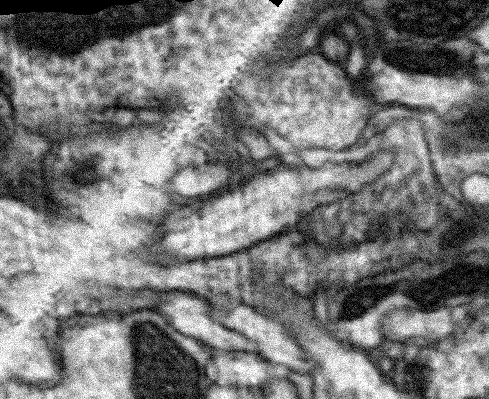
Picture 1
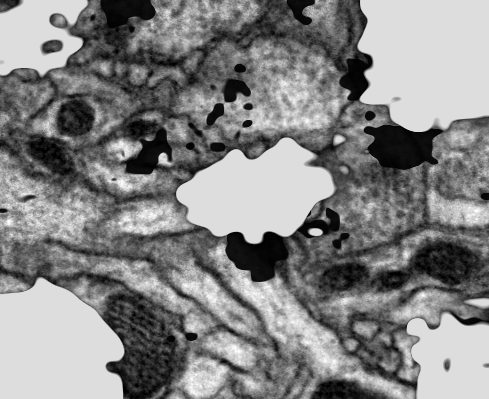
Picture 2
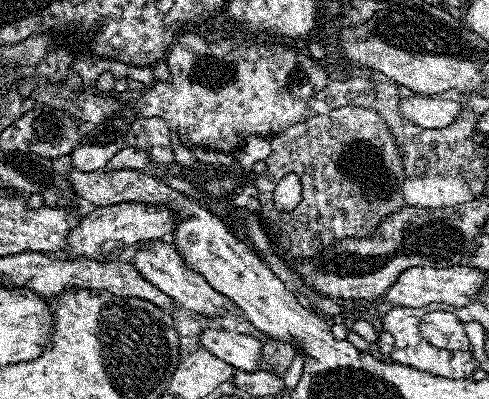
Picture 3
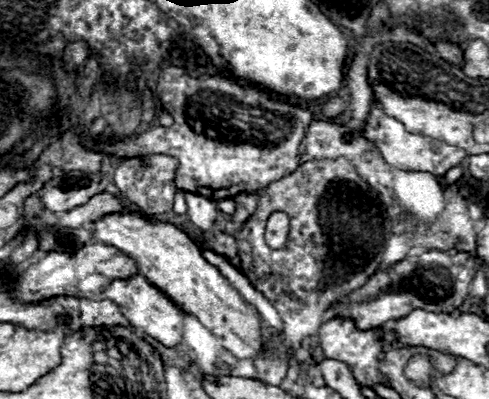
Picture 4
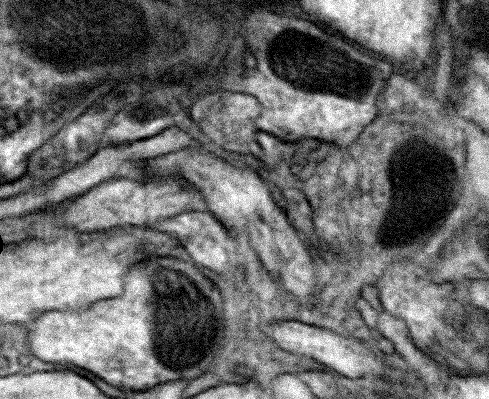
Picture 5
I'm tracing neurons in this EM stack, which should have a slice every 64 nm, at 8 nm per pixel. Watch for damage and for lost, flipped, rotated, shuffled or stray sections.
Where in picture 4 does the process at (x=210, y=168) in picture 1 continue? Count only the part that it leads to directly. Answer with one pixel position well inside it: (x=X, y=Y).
(x=101, y=206)

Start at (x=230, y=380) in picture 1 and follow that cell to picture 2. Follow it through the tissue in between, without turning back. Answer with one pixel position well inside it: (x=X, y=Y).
(x=244, y=355)

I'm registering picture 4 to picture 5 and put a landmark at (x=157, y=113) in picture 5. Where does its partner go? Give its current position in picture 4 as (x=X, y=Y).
(x=81, y=183)

